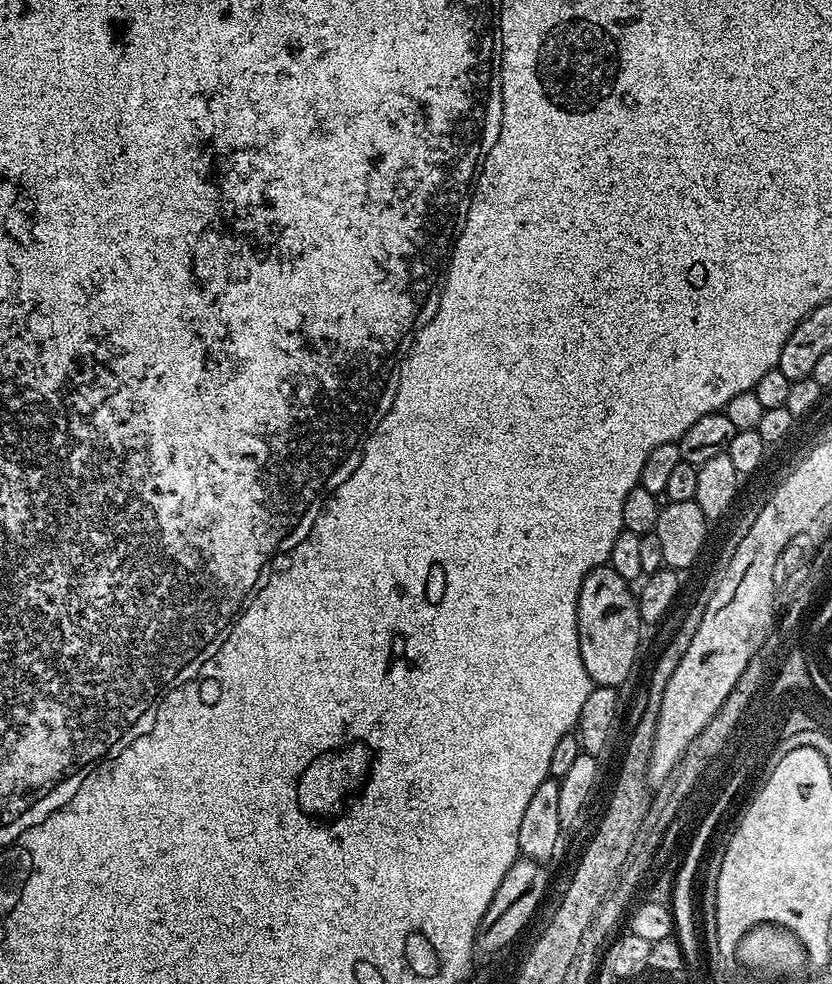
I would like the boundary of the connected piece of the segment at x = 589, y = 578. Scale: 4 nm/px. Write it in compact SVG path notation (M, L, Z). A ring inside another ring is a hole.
M595 568L586 574L582 582L582 590L578 594L578 638L580 639L580 653L582 666L586 666L586 674L591 678L593 685L602 688L619 689L620 684L628 680L632 667L636 664L636 655L640 652L640 602L633 585L622 578L611 568Z

